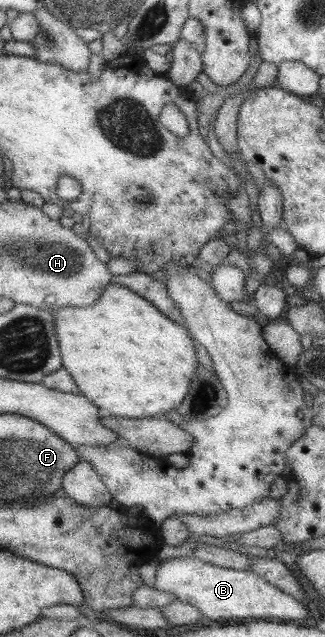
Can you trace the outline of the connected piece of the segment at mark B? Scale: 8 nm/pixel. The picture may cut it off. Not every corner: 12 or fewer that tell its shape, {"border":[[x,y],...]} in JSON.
{"border":[[188,556],[152,588],[212,621],[300,621],[302,602],[252,570]]}

